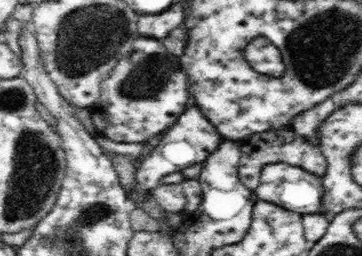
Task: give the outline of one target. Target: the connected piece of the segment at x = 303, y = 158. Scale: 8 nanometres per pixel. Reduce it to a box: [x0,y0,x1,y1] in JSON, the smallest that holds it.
[238,129,327,190]

